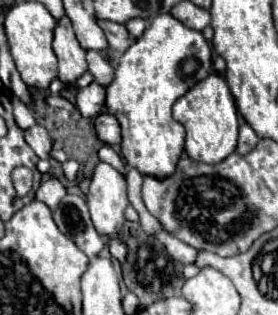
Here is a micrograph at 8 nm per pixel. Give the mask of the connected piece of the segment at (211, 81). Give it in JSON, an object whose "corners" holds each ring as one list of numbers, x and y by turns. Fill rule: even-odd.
{"corners":[[212,73,200,83,196,83,186,95,182,95,174,103,174,119,180,121,186,129,186,153,194,161,202,163,220,163,236,149,238,139,238,111,234,105,234,97,230,95,230,89,226,81]]}

